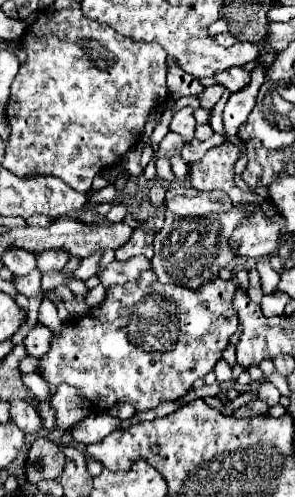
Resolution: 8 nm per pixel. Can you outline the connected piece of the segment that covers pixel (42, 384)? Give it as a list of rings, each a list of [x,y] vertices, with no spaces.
[[[32,373],[32,375],[24,375],[22,381],[26,383],[26,387],[34,393],[34,397],[40,401],[40,403],[48,403],[52,401],[52,393],[50,393],[50,385],[48,381],[40,375],[40,373]]]

